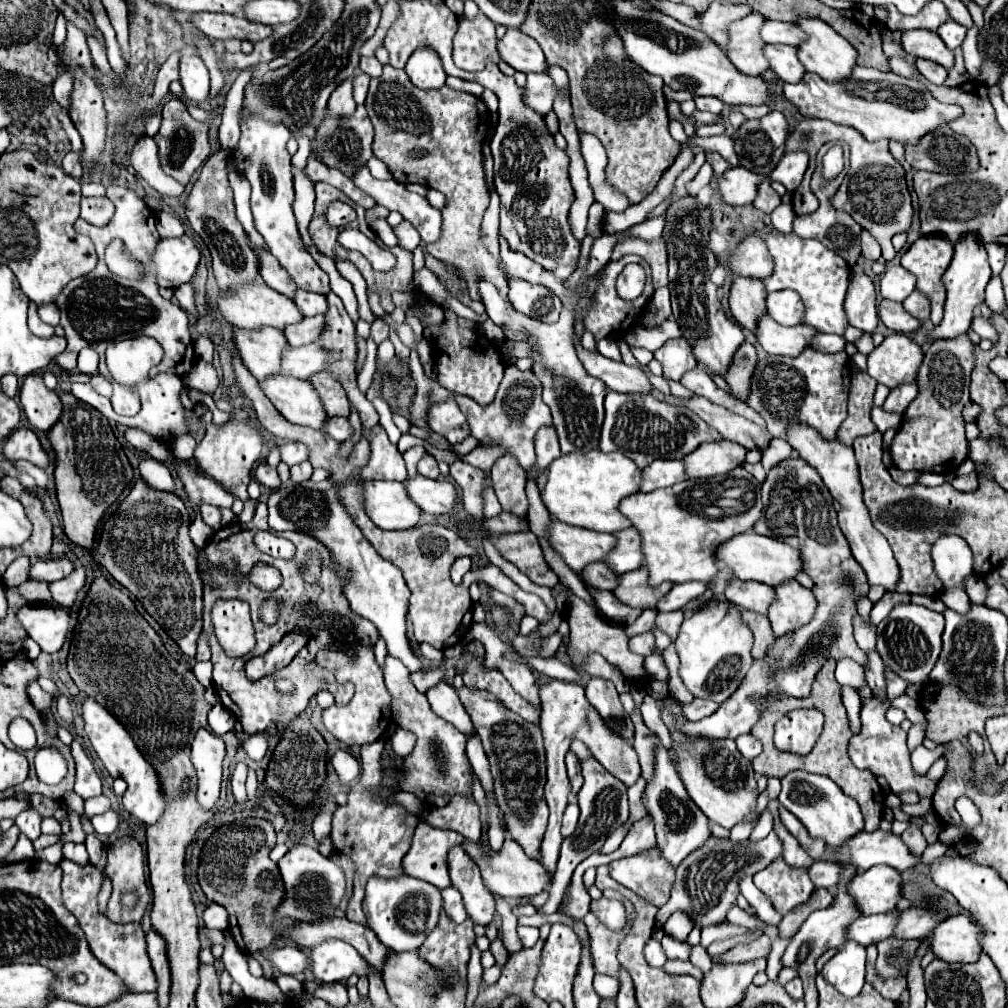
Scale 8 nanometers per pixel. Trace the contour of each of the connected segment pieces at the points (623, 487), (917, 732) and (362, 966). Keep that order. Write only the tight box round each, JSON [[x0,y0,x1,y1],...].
[[541,452,639,532],[907,726,923,752],[309,940,369,982]]

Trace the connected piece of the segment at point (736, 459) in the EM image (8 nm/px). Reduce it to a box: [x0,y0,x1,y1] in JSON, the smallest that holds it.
[683,440,745,478]

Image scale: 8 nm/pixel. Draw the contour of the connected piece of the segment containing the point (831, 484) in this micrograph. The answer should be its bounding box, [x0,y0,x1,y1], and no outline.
[787,424,899,592]

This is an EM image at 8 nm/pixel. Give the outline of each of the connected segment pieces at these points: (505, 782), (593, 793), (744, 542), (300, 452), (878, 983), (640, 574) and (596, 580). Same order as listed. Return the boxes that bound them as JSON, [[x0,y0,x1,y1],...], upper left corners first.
[[457,686,547,858],[539,758,629,914],[715,532,801,586],[281,442,307,466],[866,944,907,1000],[613,568,673,608],[579,562,617,590]]

